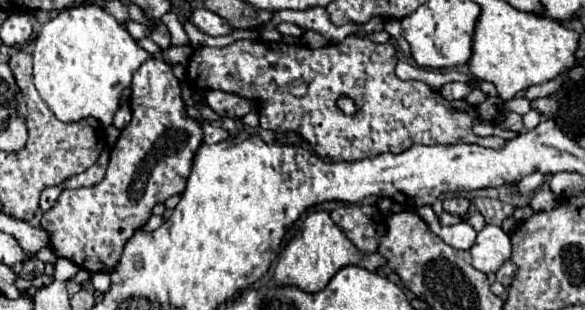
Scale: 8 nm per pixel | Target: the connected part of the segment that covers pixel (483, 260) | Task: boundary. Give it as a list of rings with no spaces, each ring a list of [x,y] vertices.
[[[487,224],[471,246],[471,264],[485,274],[493,274],[509,256],[509,236],[495,224]]]

